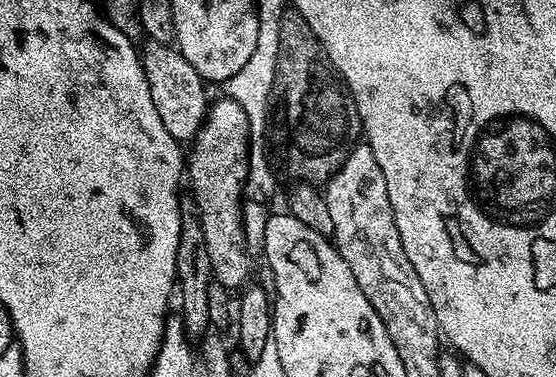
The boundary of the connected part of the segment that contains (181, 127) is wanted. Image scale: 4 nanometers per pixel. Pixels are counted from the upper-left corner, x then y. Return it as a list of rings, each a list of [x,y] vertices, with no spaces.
[[[151,40],[146,44],[140,50],[141,64],[154,108],[171,137],[181,142],[191,141],[203,127],[207,116],[210,100],[206,98],[206,82],[173,45]]]

